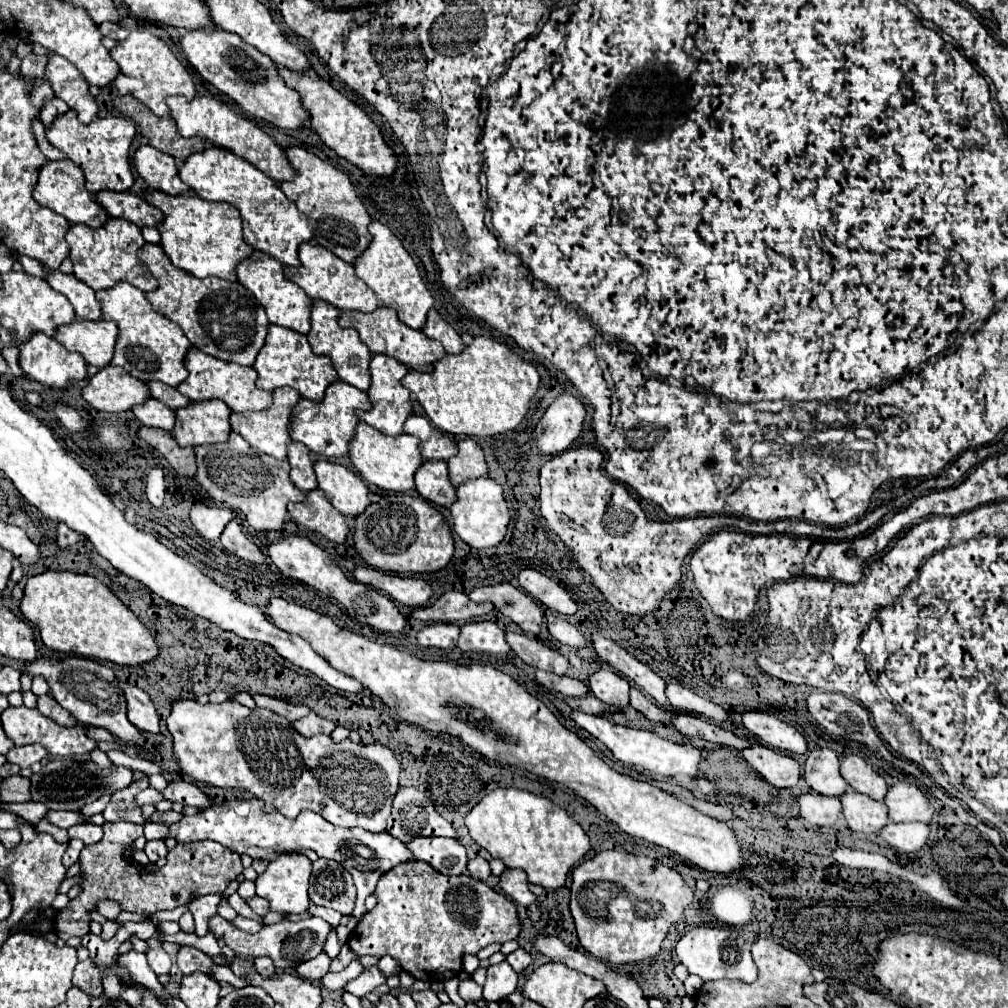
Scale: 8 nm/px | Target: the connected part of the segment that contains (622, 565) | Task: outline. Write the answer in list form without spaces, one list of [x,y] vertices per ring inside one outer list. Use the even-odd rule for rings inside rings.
[[[575,447],[567,449],[563,455],[551,457],[543,467],[541,467],[541,517],[547,523],[547,529],[557,535],[565,547],[571,551],[573,561],[581,571],[585,571],[593,585],[603,593],[603,597],[619,611],[625,615],[651,615],[655,609],[659,609],[661,601],[669,591],[675,589],[675,585],[681,579],[681,567],[683,559],[711,533],[717,529],[725,527],[735,527],[737,531],[751,533],[751,535],[769,535],[769,533],[791,533],[791,535],[805,535],[805,537],[821,537],[821,539],[849,539],[851,529],[829,529],[829,527],[819,527],[819,525],[809,525],[805,521],[793,521],[789,527],[781,527],[779,523],[751,523],[745,519],[737,517],[727,517],[727,515],[715,515],[715,517],[697,517],[697,519],[675,519],[671,523],[659,523],[659,521],[649,521],[639,507],[639,503],[631,497],[629,489],[623,487],[621,483],[605,477],[601,473],[601,463],[603,463],[603,453],[593,449],[593,447]],[[833,531],[839,531],[843,535],[829,535]]]

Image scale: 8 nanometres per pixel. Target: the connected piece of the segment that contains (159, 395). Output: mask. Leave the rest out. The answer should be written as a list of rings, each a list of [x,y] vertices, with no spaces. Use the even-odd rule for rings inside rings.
[[[149,381],[147,383],[149,391],[151,391],[151,397],[165,403],[167,407],[171,409],[181,409],[189,403],[189,399],[185,399],[185,395],[181,395],[177,389],[165,385],[165,383],[157,383],[157,381]]]

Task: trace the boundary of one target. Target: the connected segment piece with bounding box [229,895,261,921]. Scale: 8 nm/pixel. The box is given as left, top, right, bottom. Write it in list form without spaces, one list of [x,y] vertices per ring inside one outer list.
[[[231,895],[231,897],[229,897],[229,905],[231,905],[231,907],[237,911],[237,915],[253,917],[253,919],[257,919],[257,921],[261,919],[261,917],[257,917],[257,915],[255,915],[255,913],[249,909],[249,905],[247,905],[247,903],[245,903],[245,901],[243,901],[239,895]]]

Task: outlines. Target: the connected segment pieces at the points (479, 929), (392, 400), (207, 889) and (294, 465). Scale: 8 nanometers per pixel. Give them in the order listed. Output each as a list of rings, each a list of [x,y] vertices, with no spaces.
[[[407,861],[389,869],[385,875],[381,875],[373,895],[377,897],[377,905],[369,913],[365,913],[365,917],[357,923],[357,927],[347,939],[347,945],[357,955],[391,955],[403,971],[427,983],[447,981],[459,975],[463,955],[477,955],[491,943],[505,943],[517,939],[521,931],[517,909],[505,895],[497,893],[483,881],[469,879],[469,875],[441,875],[425,861]]]
[[[373,355],[371,363],[369,363],[369,371],[371,371],[371,387],[367,391],[369,399],[371,399],[371,409],[369,411],[357,411],[359,419],[365,421],[367,425],[379,429],[381,433],[387,435],[401,435],[403,433],[403,423],[411,413],[411,397],[409,391],[401,385],[401,379],[407,373],[407,367],[403,363],[399,363],[397,359],[389,357],[389,355]]]
[[[115,821],[115,823],[103,823],[103,839],[99,843],[93,845],[85,845],[85,849],[81,851],[81,873],[87,875],[87,879],[83,881],[83,893],[69,901],[69,905],[65,909],[61,909],[55,917],[55,933],[59,935],[59,939],[69,939],[73,935],[83,937],[89,931],[89,917],[87,911],[95,909],[95,903],[99,899],[115,899],[121,903],[123,911],[135,911],[135,913],[153,913],[153,911],[171,911],[175,907],[187,905],[193,897],[201,897],[201,895],[209,895],[209,893],[223,893],[227,883],[231,879],[235,879],[243,867],[241,867],[241,857],[233,851],[229,851],[227,847],[221,847],[219,843],[213,841],[193,841],[193,843],[178,843],[174,849],[167,854],[167,863],[158,871],[147,871],[144,867],[135,865],[133,862],[125,861],[125,849],[129,845],[133,845],[133,839],[137,839],[143,833],[141,825],[129,823],[129,821]]]
[[[289,443],[287,445],[287,461],[291,465],[291,481],[301,491],[311,491],[317,487],[317,479],[313,475],[313,455],[311,451],[301,443]]]

